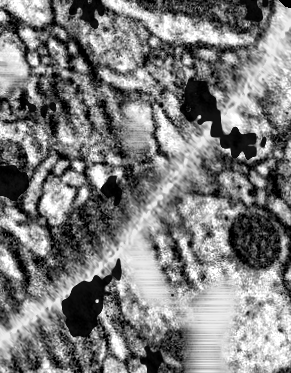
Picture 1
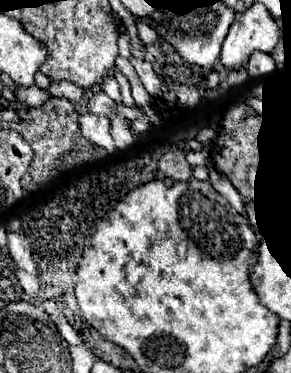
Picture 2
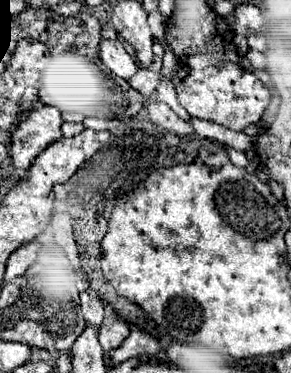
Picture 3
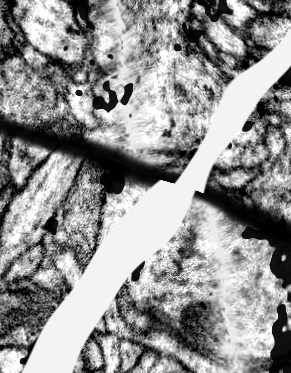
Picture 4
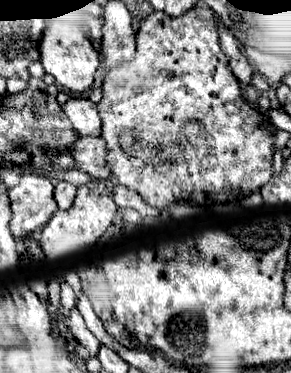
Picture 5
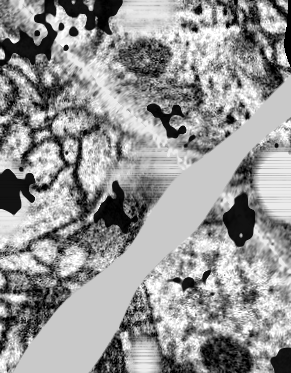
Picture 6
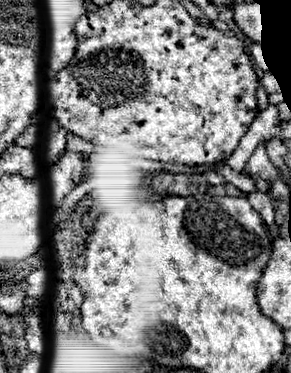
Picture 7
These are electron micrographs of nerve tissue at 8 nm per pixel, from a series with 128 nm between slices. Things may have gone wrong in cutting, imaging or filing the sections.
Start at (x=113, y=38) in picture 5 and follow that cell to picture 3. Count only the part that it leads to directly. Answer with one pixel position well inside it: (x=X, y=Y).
(x=132, y=23)

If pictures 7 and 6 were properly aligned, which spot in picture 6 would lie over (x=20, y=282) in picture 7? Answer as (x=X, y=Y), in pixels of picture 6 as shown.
(x=22, y=271)

